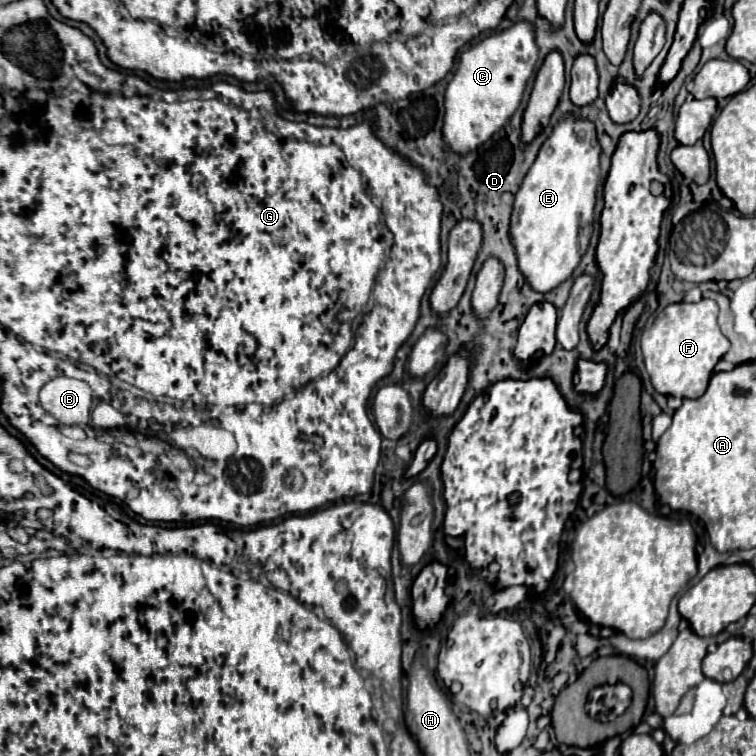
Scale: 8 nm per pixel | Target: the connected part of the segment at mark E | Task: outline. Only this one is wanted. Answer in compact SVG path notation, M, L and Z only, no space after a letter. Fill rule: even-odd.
M564 117L540 147L534 165L524 177L522 187L516 193L510 221L510 239L516 249L518 267L536 293L550 293L552 289L562 285L568 277L572 277L574 269L582 259L582 253L586 253L592 235L598 175L600 175L600 145L596 141L594 125L588 121L578 121L574 117Z

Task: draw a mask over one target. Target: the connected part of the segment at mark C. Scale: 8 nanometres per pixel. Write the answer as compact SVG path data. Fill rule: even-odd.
M514 23L502 33L494 33L468 51L460 55L460 65L452 77L452 81L446 87L446 99L444 99L444 127L442 127L442 139L448 151L456 151L456 155L468 155L468 151L478 151L480 145L484 145L504 123L510 121L514 111L520 105L524 87L528 77L534 71L534 65L538 61L538 47L534 41L532 25L530 23Z

